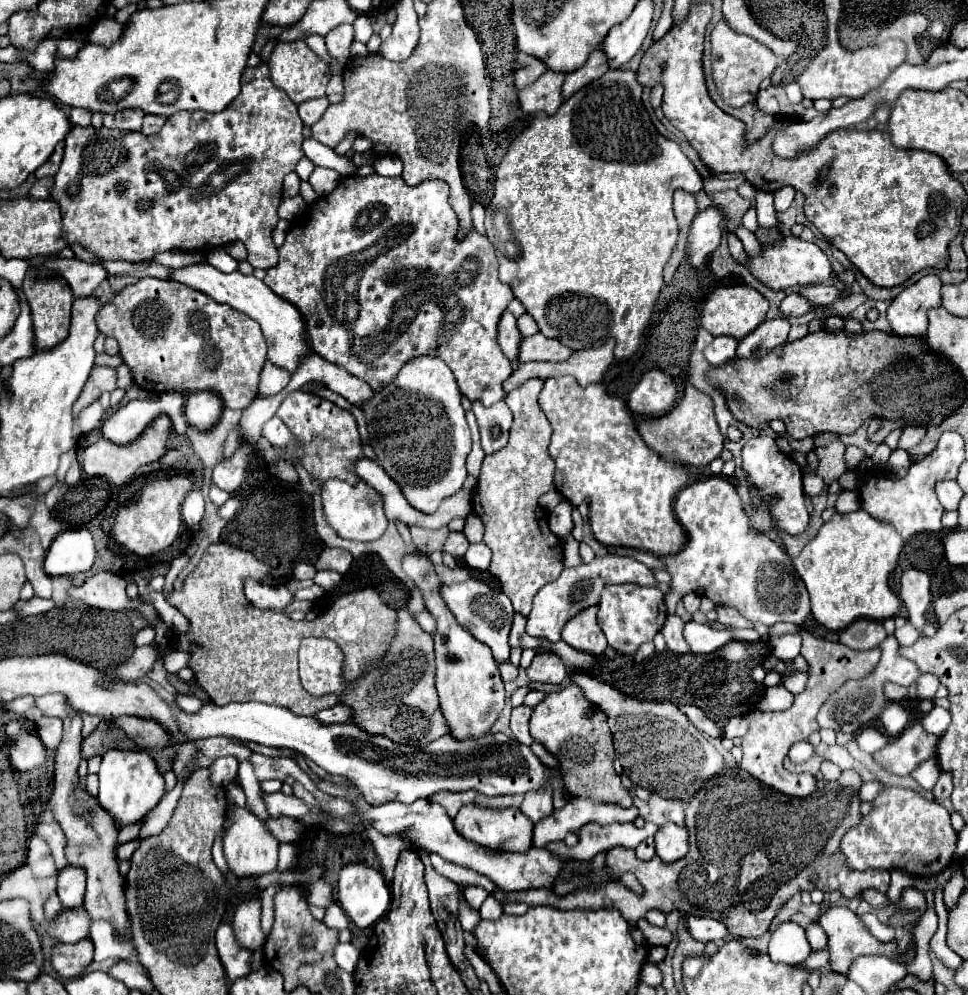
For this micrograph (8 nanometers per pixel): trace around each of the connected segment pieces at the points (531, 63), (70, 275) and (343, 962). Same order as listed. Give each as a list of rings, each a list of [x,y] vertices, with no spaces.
[[[518,53],[518,69],[516,69],[516,79],[514,79],[514,85],[518,89],[534,83],[542,73],[546,73],[546,65],[542,65],[542,61],[538,61],[538,57],[534,55],[528,55],[528,53]]]
[[[48,259],[38,265],[40,275],[62,275],[76,297],[90,295],[104,279],[108,271],[102,263],[88,263],[82,259]]]
[[[338,943],[336,945],[336,963],[348,973],[354,973],[354,969],[358,965],[358,955],[360,953],[352,943]]]

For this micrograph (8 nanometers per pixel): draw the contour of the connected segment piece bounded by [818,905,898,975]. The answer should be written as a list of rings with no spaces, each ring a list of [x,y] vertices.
[[[834,905],[826,909],[820,915],[818,925],[828,933],[832,971],[846,975],[856,955],[884,955],[892,961],[898,961],[898,957],[894,957],[894,943],[880,943],[872,937],[856,913],[846,907]]]

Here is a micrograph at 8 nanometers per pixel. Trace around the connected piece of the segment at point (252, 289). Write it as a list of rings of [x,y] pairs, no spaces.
[[[204,263],[204,265],[188,265],[188,267],[174,269],[172,279],[196,291],[202,291],[214,301],[226,303],[232,309],[246,313],[250,319],[254,319],[262,327],[264,339],[268,343],[268,361],[272,361],[274,365],[294,373],[294,369],[298,369],[298,361],[302,361],[302,353],[314,353],[306,341],[306,325],[302,325],[302,315],[298,313],[298,309],[294,309],[294,305],[290,305],[288,301],[278,297],[274,291],[270,291],[254,275],[242,275],[240,271],[222,273],[216,267]]]

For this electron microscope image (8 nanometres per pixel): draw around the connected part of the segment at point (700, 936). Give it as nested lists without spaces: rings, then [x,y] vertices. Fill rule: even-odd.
[[[686,915],[686,927],[688,927],[690,935],[692,935],[696,941],[702,941],[702,943],[716,941],[716,939],[722,939],[722,937],[728,935],[728,929],[726,929],[720,921],[710,919],[710,917]]]

